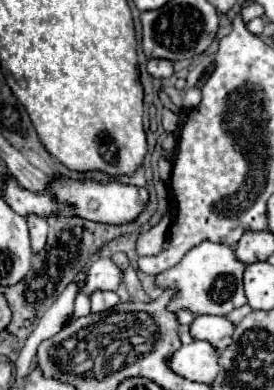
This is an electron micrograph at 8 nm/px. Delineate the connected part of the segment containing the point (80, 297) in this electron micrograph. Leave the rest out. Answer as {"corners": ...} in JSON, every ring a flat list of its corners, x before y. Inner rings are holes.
{"corners":[[78,293,74,303,74,317,82,317,82,315,90,315,90,297,86,297,84,293]]}

